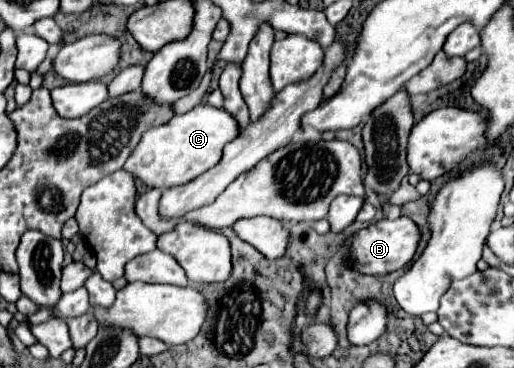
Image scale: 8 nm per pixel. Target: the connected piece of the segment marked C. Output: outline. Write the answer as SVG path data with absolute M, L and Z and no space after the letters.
M198 105L192 111L184 115L174 115L168 123L144 133L142 141L126 161L124 169L140 177L142 183L152 189L184 185L214 167L222 157L224 145L236 139L238 135L238 121L234 121L230 113L212 105Z

